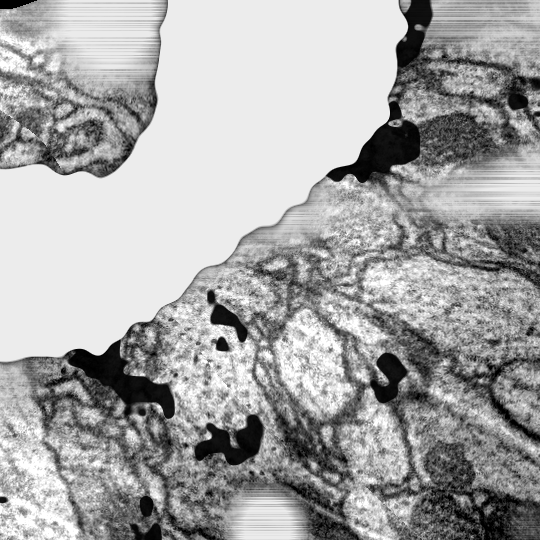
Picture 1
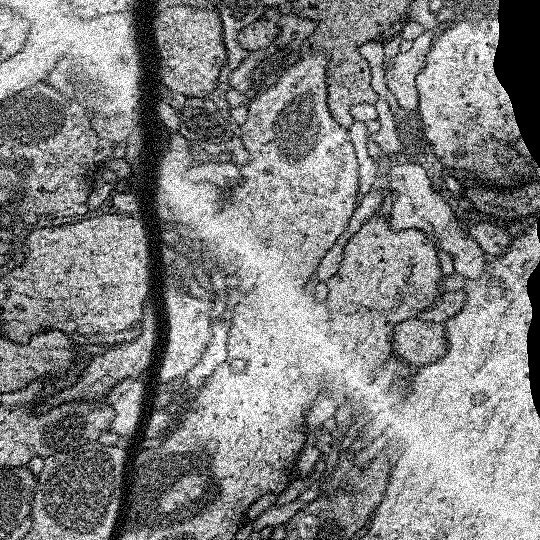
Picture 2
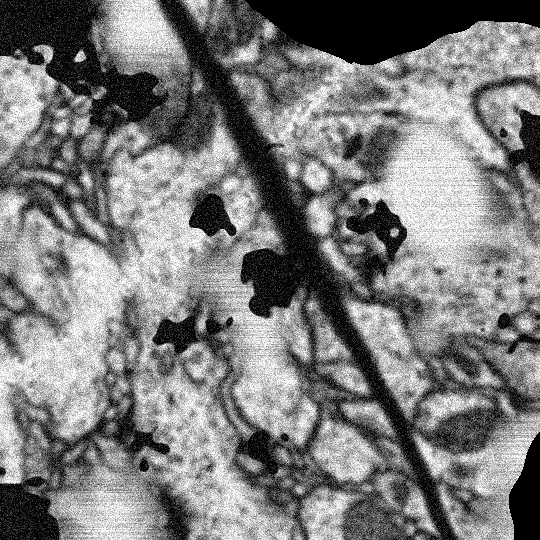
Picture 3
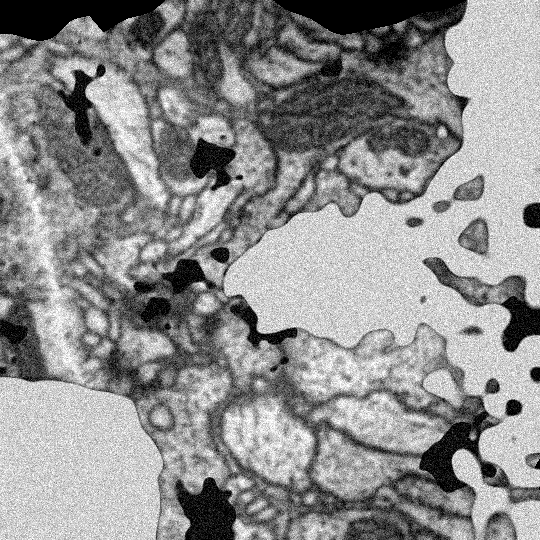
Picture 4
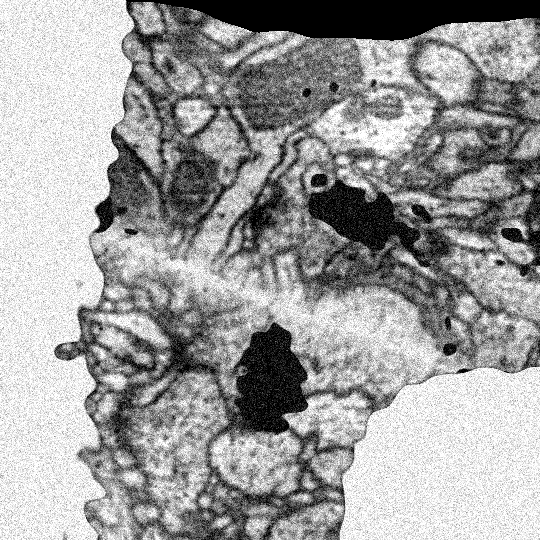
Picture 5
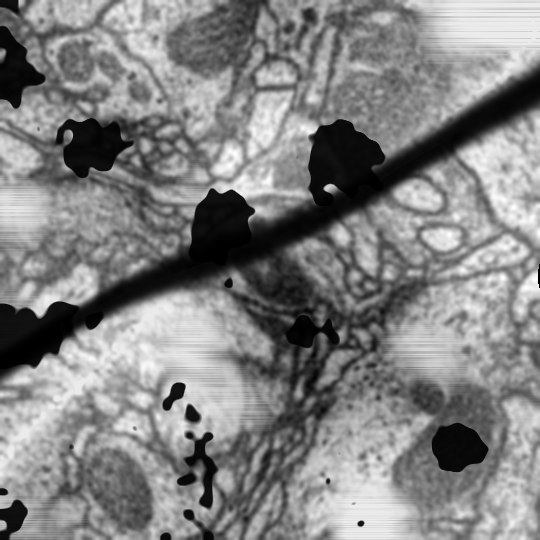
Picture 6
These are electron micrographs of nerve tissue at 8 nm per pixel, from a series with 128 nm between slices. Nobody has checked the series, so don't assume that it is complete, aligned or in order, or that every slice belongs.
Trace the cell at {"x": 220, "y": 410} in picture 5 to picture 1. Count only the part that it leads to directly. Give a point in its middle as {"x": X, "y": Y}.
{"x": 231, "y": 469}

